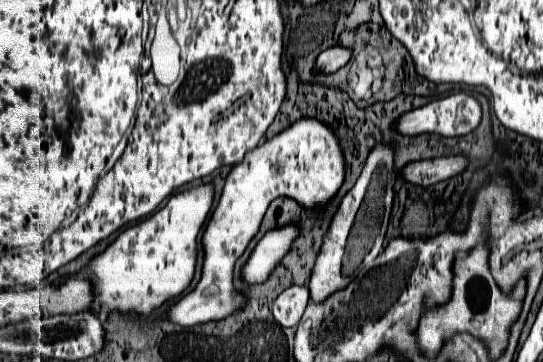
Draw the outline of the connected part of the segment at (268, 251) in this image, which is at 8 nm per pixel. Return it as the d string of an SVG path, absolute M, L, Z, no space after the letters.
M293 225L265 233L265 237L257 243L253 255L249 257L247 265L243 267L243 279L247 283L265 281L273 271L273 267L287 255L297 235L299 235L299 227L293 227Z

